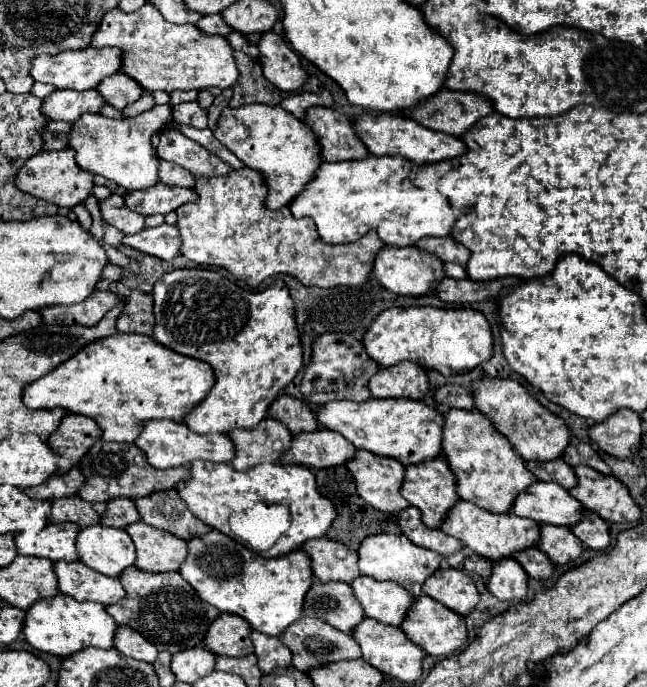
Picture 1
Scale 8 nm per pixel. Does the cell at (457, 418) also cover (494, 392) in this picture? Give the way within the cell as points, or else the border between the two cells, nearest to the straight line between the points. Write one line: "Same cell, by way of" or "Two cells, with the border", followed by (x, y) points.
Two cells, with the border (475, 408), (482, 415), (490, 419), (492, 425), (508, 439), (514, 451), (519, 455), (519, 458), (526, 462)

